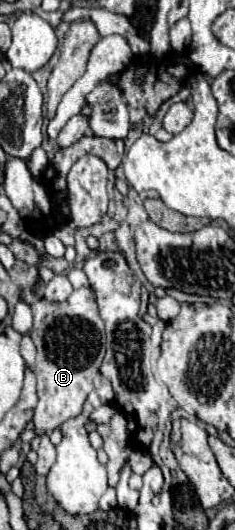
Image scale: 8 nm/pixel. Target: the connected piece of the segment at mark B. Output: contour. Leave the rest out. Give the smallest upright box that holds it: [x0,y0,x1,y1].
[30,288,104,434]

